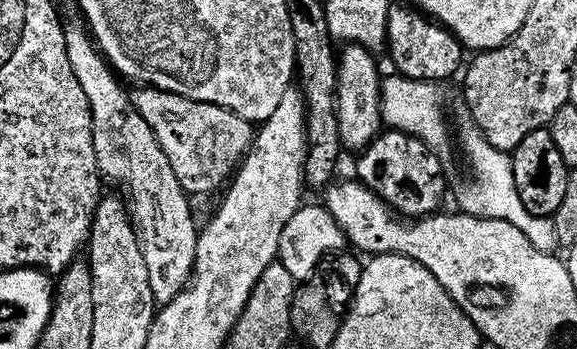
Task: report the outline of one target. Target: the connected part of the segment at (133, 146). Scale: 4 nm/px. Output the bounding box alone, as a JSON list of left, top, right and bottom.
[64,24,200,305]

